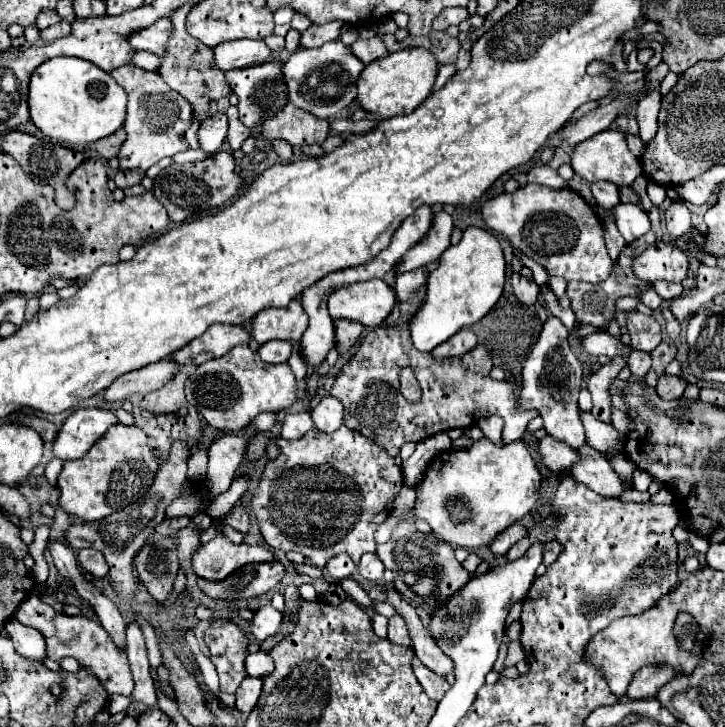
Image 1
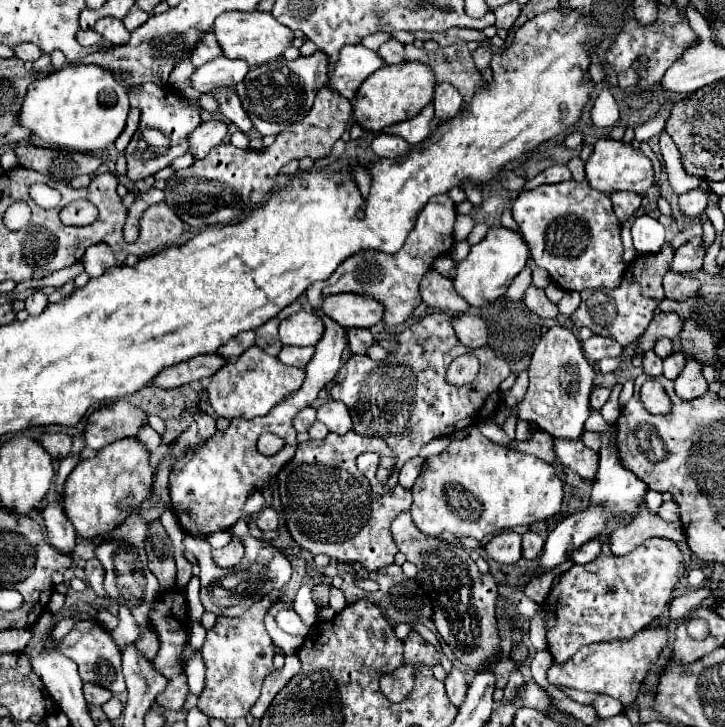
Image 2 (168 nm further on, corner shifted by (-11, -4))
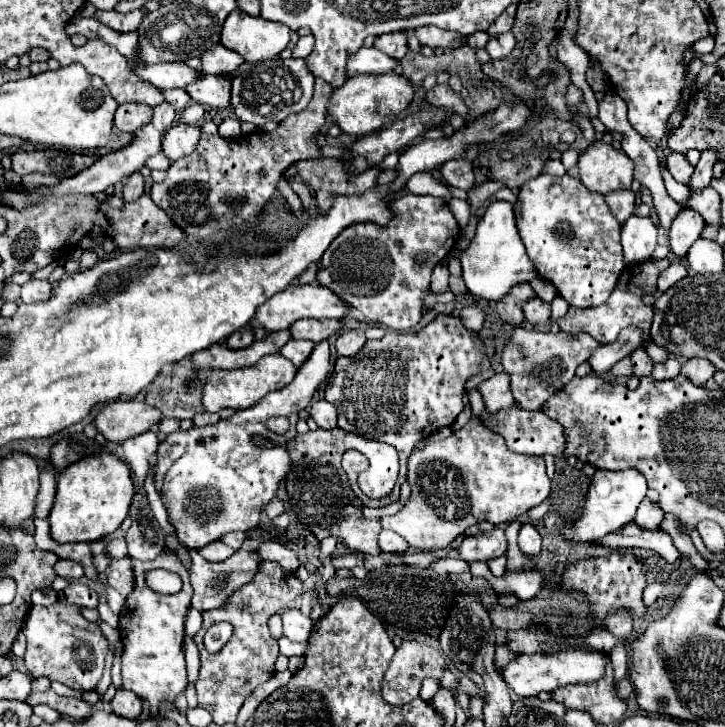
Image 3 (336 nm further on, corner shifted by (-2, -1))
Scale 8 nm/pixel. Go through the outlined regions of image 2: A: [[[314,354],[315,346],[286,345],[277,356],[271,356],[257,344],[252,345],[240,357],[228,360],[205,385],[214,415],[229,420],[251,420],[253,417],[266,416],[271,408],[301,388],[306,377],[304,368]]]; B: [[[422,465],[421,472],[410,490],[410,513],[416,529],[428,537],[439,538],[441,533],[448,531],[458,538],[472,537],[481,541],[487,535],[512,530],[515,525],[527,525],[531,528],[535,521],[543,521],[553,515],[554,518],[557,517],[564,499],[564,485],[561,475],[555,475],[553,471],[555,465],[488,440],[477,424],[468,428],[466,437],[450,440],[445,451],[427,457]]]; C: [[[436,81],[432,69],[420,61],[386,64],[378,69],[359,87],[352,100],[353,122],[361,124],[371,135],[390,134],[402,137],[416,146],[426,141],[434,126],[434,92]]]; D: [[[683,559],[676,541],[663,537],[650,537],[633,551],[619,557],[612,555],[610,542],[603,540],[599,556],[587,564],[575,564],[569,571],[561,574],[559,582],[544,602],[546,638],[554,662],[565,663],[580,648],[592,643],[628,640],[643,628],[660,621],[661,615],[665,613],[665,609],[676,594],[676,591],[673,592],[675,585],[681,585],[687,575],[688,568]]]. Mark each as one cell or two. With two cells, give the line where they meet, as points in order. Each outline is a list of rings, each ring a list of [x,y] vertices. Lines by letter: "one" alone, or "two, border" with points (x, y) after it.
A: two, border (276, 357), (286, 364), (303, 369)
B: one
C: two, border (431, 99), (412, 117), (389, 125), (382, 132)
D: one

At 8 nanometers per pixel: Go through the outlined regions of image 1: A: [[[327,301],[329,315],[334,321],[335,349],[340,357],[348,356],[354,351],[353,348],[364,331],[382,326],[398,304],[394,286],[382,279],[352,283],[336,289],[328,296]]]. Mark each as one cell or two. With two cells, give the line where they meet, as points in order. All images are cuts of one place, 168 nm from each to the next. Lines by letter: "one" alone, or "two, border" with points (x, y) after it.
A: two, border (334, 321), (338, 318), (348, 318), (356, 320), (367, 329)

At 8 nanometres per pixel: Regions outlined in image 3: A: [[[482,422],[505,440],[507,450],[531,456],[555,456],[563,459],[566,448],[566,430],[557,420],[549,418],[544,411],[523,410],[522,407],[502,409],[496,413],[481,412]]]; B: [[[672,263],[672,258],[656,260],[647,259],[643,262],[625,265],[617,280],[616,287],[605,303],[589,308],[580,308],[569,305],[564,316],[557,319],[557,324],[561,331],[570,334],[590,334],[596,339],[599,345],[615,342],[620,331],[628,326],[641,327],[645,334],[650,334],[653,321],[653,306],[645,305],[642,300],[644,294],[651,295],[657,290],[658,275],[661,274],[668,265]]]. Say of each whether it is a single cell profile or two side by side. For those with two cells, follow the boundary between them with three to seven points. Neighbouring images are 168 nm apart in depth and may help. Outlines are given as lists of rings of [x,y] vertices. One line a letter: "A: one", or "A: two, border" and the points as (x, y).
A: one
B: one

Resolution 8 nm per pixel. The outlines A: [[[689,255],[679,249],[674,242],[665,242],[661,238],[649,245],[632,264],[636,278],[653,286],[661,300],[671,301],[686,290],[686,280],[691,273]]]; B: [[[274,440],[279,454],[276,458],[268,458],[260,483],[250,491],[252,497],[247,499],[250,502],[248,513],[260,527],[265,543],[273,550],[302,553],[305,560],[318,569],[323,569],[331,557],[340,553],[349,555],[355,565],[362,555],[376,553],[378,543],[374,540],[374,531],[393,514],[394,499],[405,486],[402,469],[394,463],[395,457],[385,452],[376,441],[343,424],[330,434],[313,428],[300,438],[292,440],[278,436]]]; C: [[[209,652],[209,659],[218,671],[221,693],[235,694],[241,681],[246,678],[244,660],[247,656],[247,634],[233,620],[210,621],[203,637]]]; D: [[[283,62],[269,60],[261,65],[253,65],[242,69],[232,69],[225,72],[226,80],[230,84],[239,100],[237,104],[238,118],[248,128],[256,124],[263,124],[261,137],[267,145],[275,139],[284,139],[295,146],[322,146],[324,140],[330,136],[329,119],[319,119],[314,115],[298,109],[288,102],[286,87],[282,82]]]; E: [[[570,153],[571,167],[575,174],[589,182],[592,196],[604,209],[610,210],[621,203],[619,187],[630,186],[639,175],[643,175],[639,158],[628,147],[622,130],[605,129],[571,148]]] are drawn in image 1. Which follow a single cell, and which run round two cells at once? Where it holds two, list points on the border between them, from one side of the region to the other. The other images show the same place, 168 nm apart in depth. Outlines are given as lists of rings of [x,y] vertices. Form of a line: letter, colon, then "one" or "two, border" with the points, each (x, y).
A: two, border (683, 284), (658, 280), (653, 286)
B: one
C: one
D: two, border (288, 103), (269, 116), (263, 123)
E: two, border (590, 184), (596, 180), (608, 180), (619, 186)

